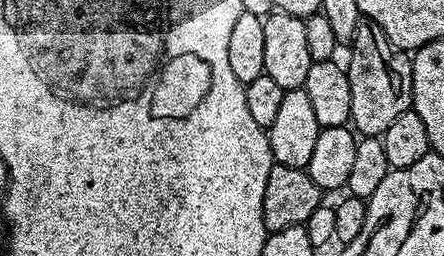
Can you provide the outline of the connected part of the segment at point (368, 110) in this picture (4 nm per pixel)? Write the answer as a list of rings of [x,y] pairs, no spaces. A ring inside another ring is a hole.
[[[363,18],[358,24],[349,45],[350,85],[352,86],[352,110],[350,124],[359,137],[381,137],[400,118],[400,114],[412,108],[412,60],[403,49],[392,46],[388,34],[376,26],[376,22]]]

